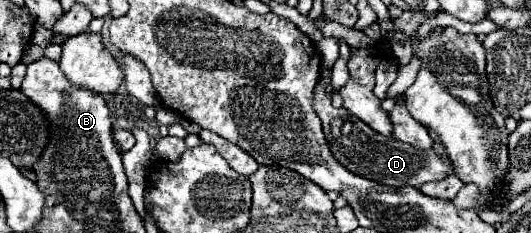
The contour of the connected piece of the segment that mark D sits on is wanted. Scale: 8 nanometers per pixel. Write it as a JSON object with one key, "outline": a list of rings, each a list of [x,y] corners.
{"outline":[[[323,68],[321,80],[315,86],[315,100],[313,100],[313,108],[319,114],[321,122],[323,122],[323,132],[325,138],[329,142],[329,148],[333,152],[333,156],[353,174],[359,174],[363,178],[381,182],[385,186],[413,186],[419,188],[425,182],[431,180],[443,180],[451,174],[455,174],[453,170],[453,162],[451,158],[447,158],[447,154],[437,156],[437,152],[431,150],[417,150],[405,142],[399,142],[395,138],[385,138],[381,134],[375,132],[373,136],[373,128],[369,128],[365,122],[361,122],[359,118],[353,118],[353,114],[349,114],[349,110],[345,108],[333,108],[331,106],[331,96],[325,94],[325,84],[331,78],[331,70]]]}

